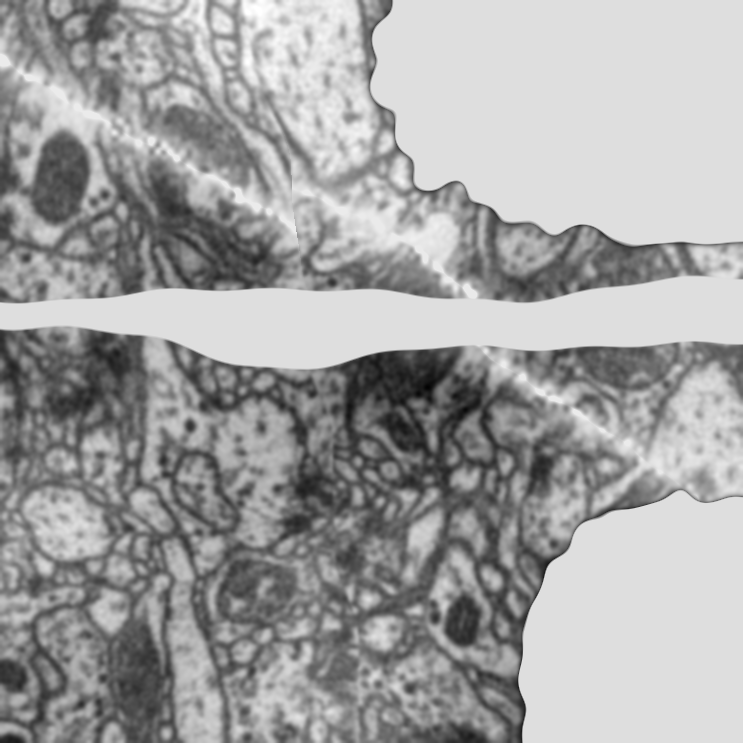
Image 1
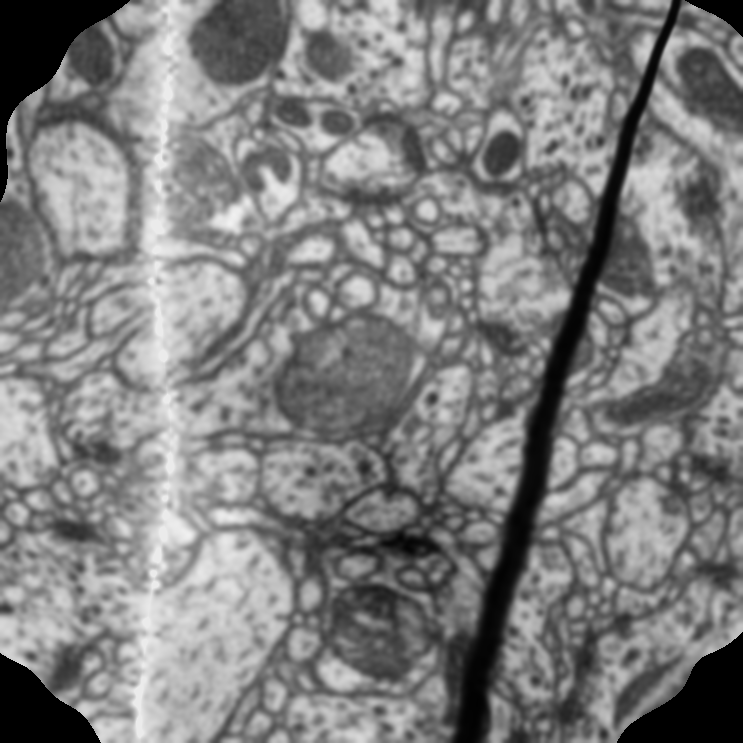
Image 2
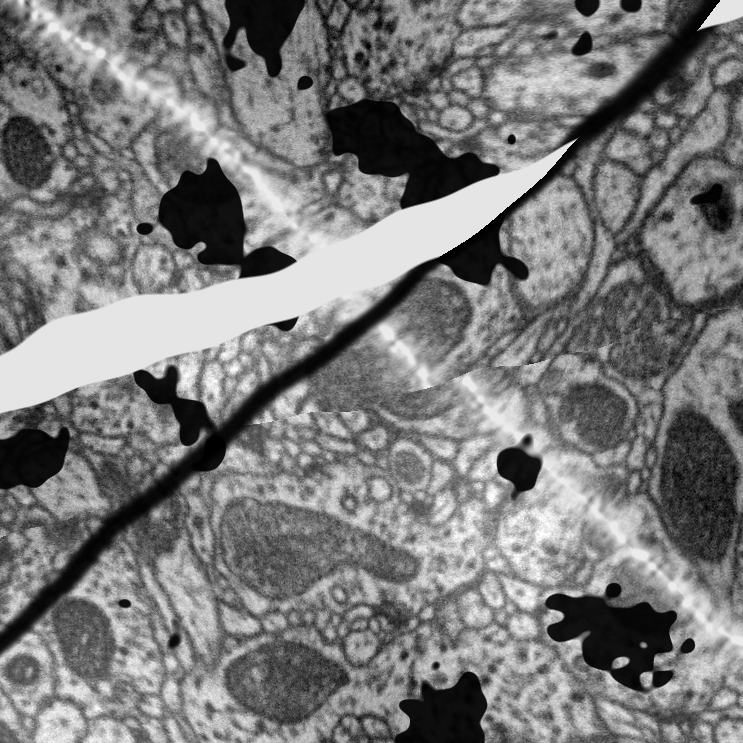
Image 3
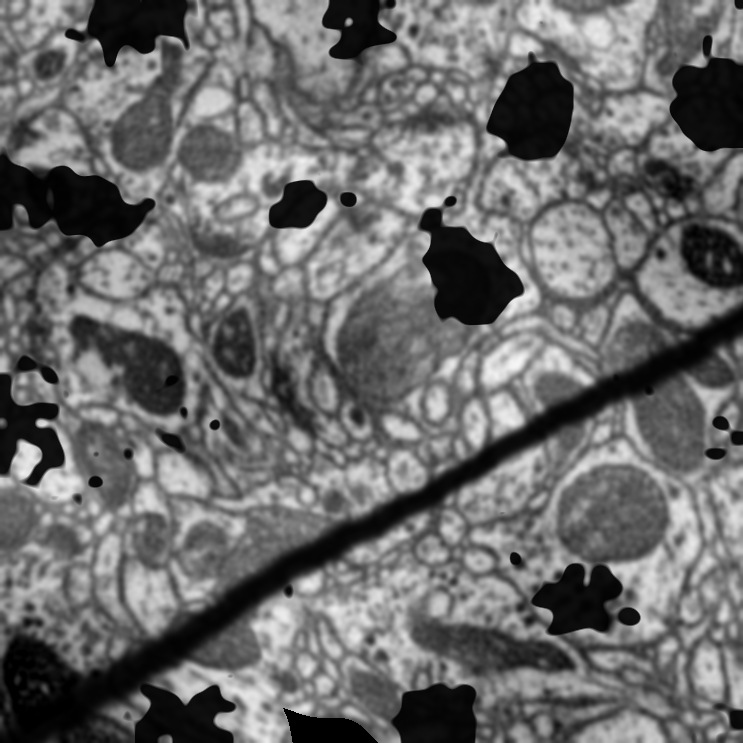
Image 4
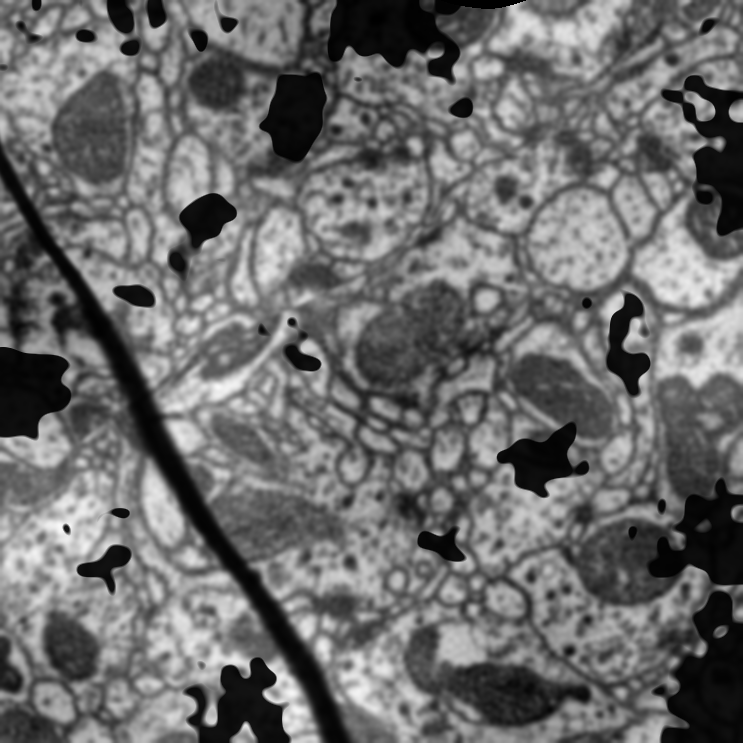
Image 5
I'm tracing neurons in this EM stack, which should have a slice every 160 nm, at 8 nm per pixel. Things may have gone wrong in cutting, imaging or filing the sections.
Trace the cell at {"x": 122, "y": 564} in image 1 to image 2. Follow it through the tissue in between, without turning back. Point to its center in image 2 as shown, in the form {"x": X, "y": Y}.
{"x": 663, "y": 440}

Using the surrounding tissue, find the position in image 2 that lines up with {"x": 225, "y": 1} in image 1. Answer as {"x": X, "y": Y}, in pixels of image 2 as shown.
{"x": 234, "y": 721}

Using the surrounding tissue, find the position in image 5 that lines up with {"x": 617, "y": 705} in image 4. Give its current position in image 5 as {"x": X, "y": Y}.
{"x": 634, "y": 730}

